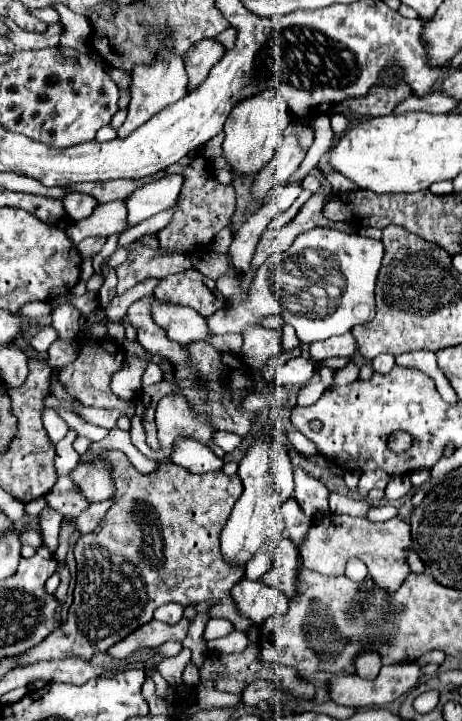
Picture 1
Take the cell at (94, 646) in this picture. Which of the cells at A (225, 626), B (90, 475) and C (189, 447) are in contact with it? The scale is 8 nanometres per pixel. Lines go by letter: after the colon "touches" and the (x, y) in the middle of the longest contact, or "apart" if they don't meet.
A: touches (225, 618)
B: touches (111, 474)
C: touches (192, 472)

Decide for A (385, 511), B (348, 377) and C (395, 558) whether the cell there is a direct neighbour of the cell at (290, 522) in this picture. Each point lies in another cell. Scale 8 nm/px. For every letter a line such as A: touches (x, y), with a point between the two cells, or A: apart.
A: apart
B: apart
C: touches (306, 535)

